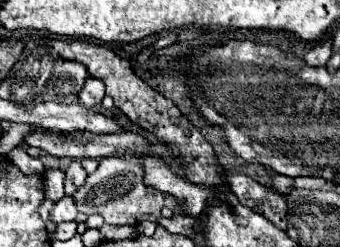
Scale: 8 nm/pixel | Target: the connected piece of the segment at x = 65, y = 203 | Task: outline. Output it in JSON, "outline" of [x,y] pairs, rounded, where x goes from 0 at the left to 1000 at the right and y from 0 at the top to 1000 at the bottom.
{"outline":[[[191,794],[191,802],[179,802],[179,810],[156,834],[144,891],[150,891],[156,907],[179,907],[179,899],[209,899],[209,891],[221,891],[221,874],[226,874],[226,842],[215,834],[215,810],[209,810],[203,794]]]}

